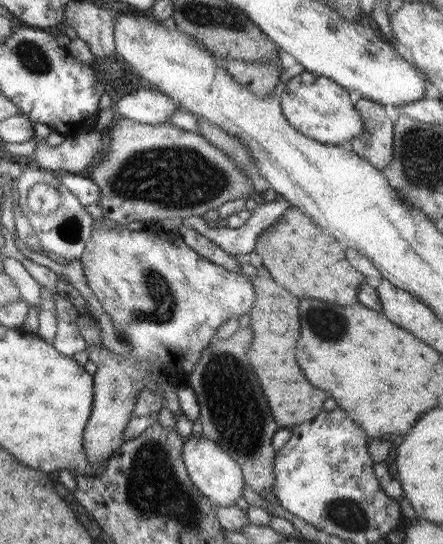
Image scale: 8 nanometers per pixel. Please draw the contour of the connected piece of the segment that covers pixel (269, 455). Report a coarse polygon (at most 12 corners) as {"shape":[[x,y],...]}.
{"shape":[[253,332],[213,339],[186,382],[202,435],[272,491],[269,413],[245,351]]}

